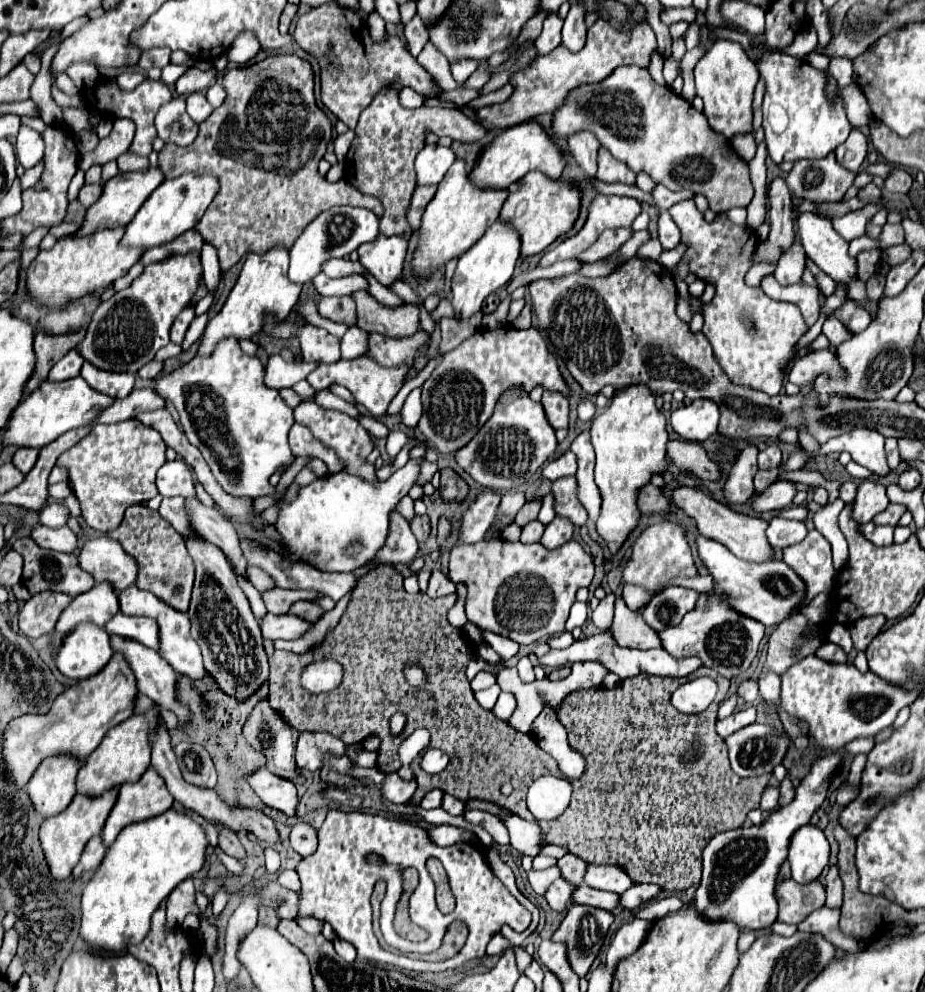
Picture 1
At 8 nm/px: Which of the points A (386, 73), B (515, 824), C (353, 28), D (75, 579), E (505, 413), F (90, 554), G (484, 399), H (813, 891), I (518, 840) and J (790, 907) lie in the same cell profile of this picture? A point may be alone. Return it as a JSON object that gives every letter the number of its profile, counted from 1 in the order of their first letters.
{"A":1,"B":2,"C":1,"D":3,"E":4,"F":5,"G":6,"H":7,"I":2,"J":7}

